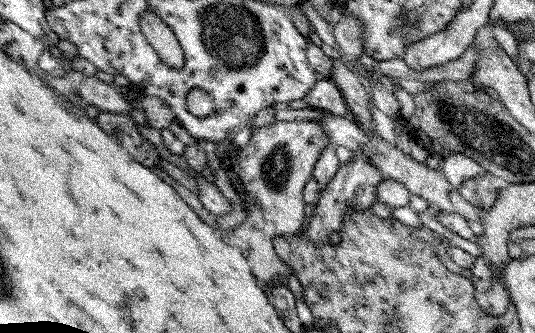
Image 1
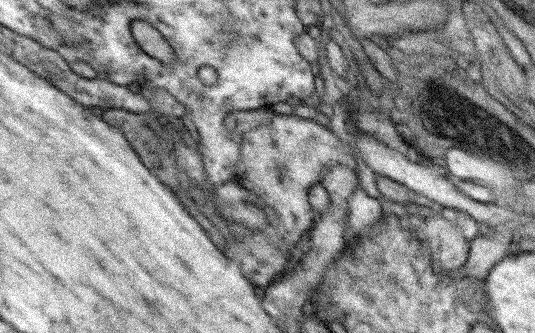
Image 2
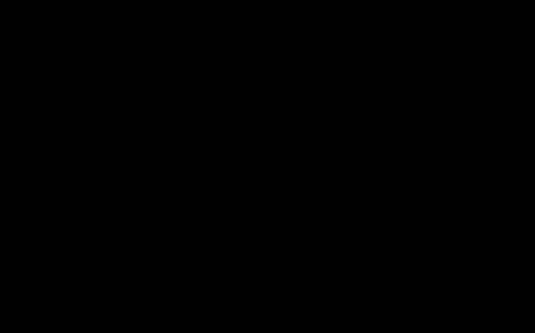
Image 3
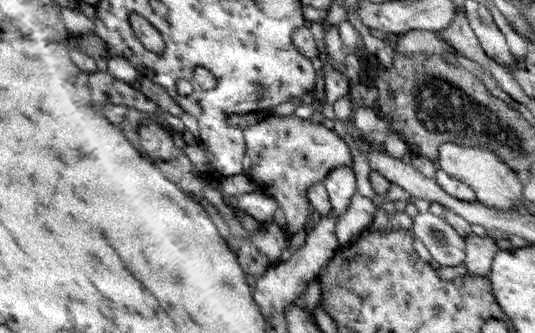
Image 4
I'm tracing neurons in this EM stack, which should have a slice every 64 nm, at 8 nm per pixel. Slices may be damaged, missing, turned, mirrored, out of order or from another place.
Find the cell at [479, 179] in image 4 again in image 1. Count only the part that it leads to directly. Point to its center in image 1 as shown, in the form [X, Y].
[458, 170]

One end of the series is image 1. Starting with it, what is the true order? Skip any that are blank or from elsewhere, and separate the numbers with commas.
1, 2, 4

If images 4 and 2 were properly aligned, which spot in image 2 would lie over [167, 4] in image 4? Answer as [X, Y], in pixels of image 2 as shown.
[174, 10]

